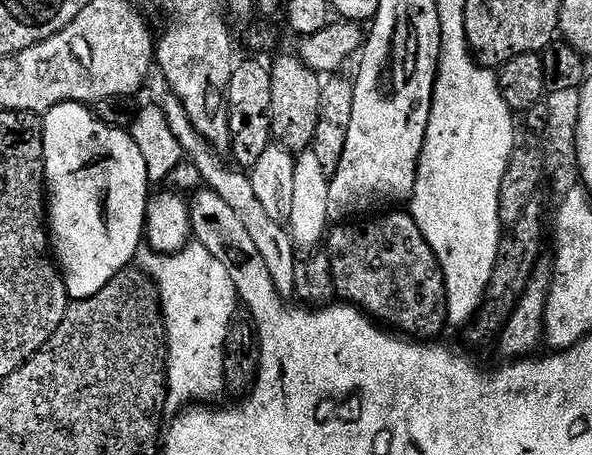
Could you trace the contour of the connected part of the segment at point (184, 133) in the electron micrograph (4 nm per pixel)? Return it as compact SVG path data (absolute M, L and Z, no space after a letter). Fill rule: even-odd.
M171 102L171 105L166 105L166 116L169 126L172 128L173 134L177 138L177 142L180 143L182 151L195 163L195 168L199 171L199 176L203 179L202 183L211 191L216 192L220 198L233 208L233 214L237 214L237 218L241 218L242 224L245 226L246 232L249 234L249 238L253 238L253 246L255 247L255 254L261 258L263 268L269 274L271 279L271 286L279 293L280 297L291 298L295 296L295 270L297 267L297 259L295 260L295 254L297 254L297 247L290 231L284 225L278 224L269 218L265 214L265 208L261 206L260 199L256 197L256 192L253 191L249 175L246 171L236 170L230 163L229 165L223 161L222 155L216 154L211 145L207 143L203 136L197 134L195 128L189 122L189 118L185 114L185 110L178 102Z

